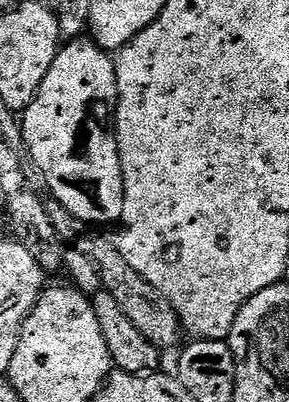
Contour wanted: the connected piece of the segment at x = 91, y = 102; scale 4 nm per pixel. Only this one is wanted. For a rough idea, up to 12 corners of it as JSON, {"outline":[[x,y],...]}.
{"outline":[[60,45],[21,114],[50,197],[107,228],[125,208],[115,58]]}

